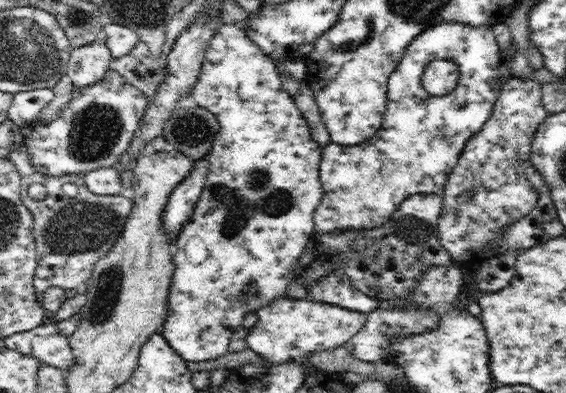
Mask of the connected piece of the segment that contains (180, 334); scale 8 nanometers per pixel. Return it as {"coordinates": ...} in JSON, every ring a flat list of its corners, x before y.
{"coordinates":[[224,20,217,27,213,38,208,44,202,67,198,72,198,81,191,90,195,102,215,115,221,130,216,135,213,141,212,152,208,156,209,168,203,193,197,201,191,220,183,225,183,230,177,234,176,242,172,248,175,268,169,288,167,314,165,322,161,326,161,335,165,337,165,340,173,347,173,350,176,350,186,361,203,362,204,360,213,360,213,358,223,356,227,352,231,334,239,326,242,326,243,319,247,313,255,313,256,310,267,306,274,298,285,297,289,281,292,281,293,278,294,268,297,266,301,254,305,254,309,239,315,233,313,214,317,210,317,206,321,204,324,192,320,180,322,147,312,139,309,124,295,105,294,97,283,90,281,79,279,79,279,71,280,69,276,65,275,60,266,55,261,50,261,47,255,45,255,42,247,37,247,33,241,29,241,25]]}

